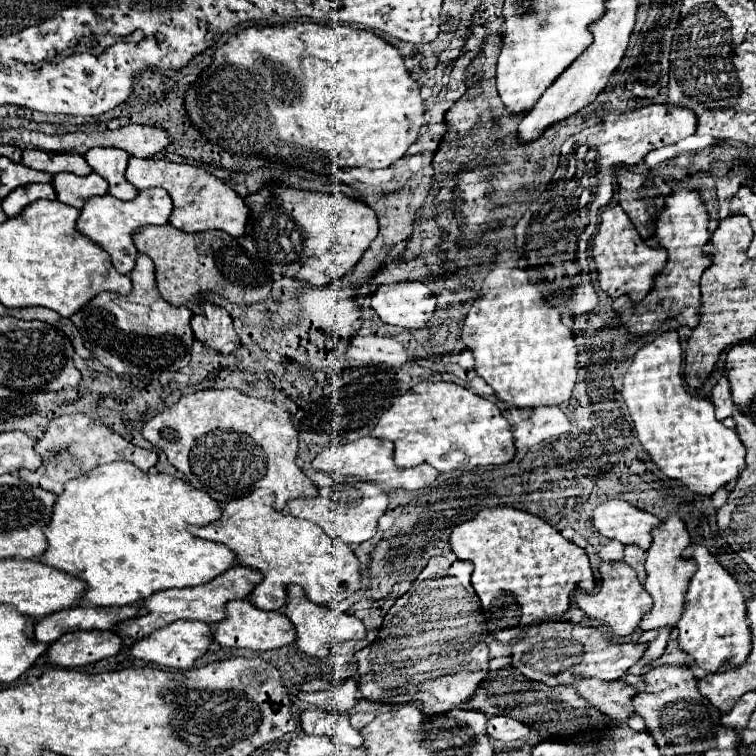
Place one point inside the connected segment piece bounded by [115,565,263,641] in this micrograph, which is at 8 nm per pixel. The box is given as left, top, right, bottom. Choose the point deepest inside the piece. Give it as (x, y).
(206, 602)

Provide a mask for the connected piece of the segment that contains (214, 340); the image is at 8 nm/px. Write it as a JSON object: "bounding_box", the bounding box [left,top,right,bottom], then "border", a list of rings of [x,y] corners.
{"bounding_box":[191,301,241,353],"border":[[[205,301],[201,315],[191,317],[195,339],[213,347],[219,353],[233,353],[241,343],[233,329],[233,319],[223,307]]]}

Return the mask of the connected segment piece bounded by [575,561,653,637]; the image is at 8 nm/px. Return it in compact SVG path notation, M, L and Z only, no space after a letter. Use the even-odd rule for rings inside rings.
M619 561L619 563L601 563L599 565L599 575L601 575L599 589L593 591L593 593L577 593L575 603L579 605L579 609L589 619L597 621L597 625L605 625L611 631L613 637L631 635L637 629L637 623L641 621L643 613L647 613L651 609L651 605L653 605L651 595L639 583L635 569L629 567L623 561Z

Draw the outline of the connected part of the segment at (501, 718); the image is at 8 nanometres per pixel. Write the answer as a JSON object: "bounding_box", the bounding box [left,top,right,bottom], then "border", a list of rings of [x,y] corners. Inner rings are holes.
{"bounding_box":[485,715,531,741],"border":[[[495,715],[495,717],[489,717],[489,723],[487,723],[487,729],[485,729],[485,735],[491,737],[491,739],[497,739],[497,741],[515,741],[515,739],[523,739],[531,733],[531,727],[529,725],[523,725],[511,717],[505,717],[505,715]]]}

